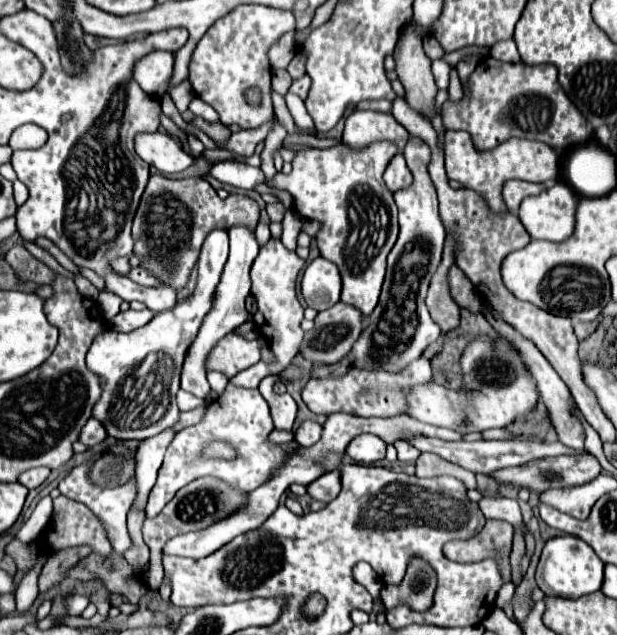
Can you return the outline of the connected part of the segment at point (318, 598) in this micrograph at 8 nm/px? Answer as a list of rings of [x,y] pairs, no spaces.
[[[311,594],[307,600],[305,600],[305,604],[303,604],[303,608],[301,608],[301,612],[303,612],[303,616],[305,618],[319,618],[323,612],[325,612],[325,598],[321,596],[321,594]]]

